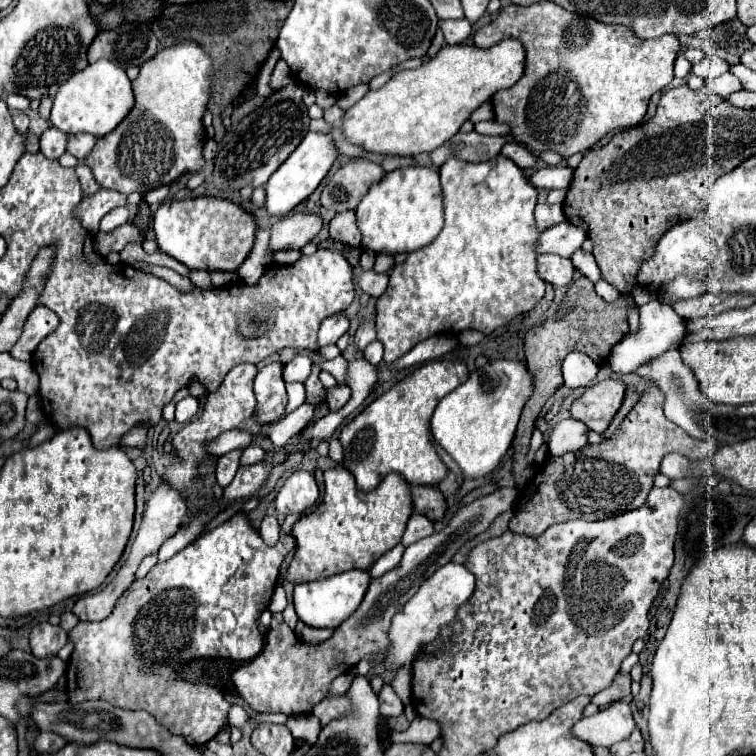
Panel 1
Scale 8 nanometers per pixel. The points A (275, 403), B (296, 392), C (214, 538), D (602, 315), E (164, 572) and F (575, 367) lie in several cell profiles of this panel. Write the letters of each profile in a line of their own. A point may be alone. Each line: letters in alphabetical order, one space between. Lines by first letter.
A
B
C E
D
F

